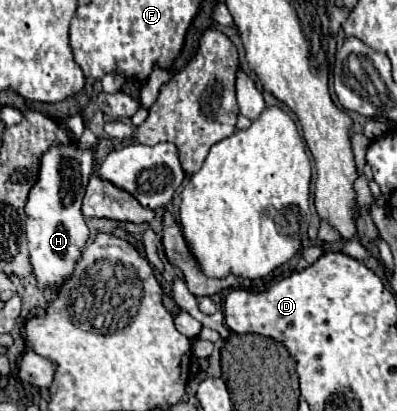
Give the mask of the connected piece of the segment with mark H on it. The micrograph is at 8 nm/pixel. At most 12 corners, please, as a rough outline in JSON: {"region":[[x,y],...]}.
{"region":[[53,146],[25,204],[37,288],[71,278],[93,152]]}

